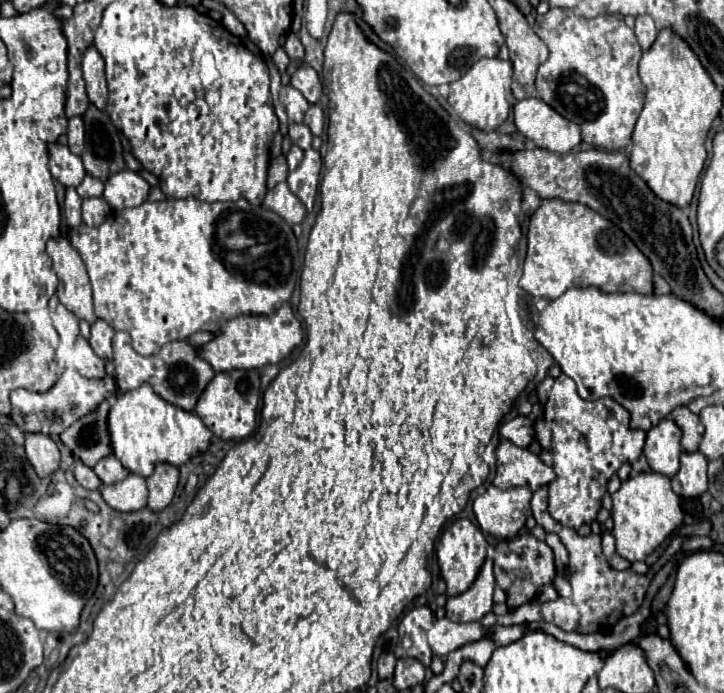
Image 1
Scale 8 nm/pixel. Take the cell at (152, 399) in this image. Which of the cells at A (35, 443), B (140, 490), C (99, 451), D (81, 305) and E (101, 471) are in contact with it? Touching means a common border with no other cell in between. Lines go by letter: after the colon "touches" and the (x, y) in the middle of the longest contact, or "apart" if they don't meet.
A: apart
B: touches (137, 474)
C: touches (108, 428)
D: apart
E: touches (120, 462)

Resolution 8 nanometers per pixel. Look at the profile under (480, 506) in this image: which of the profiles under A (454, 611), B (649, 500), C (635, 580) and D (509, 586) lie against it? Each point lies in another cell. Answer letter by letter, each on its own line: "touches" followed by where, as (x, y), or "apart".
A: apart
B: apart
C: touches (530, 501)
D: touches (515, 536)

